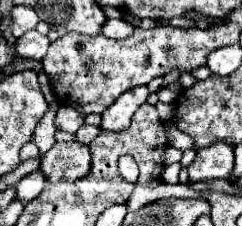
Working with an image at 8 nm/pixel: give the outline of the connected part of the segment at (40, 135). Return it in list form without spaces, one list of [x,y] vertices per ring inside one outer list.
[[[49,109],[45,113],[43,121],[37,125],[35,135],[33,135],[33,143],[39,147],[41,155],[47,153],[55,145],[55,131],[57,131],[57,127],[55,127],[55,113]]]

